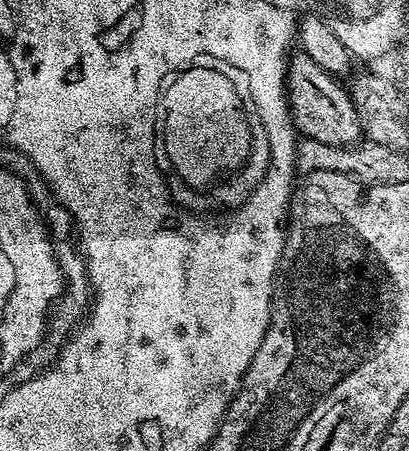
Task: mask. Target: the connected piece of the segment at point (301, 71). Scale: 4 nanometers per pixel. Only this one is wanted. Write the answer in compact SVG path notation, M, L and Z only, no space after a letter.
M298 50L289 57L286 70L286 98L295 129L305 139L344 148L359 143L364 135L351 93L338 84L341 83L329 72L316 66L316 62L312 62L312 58L308 58L306 52Z

